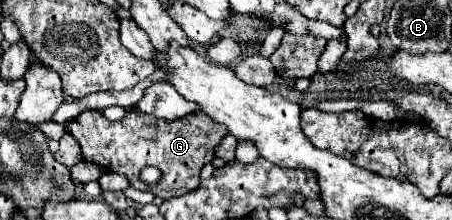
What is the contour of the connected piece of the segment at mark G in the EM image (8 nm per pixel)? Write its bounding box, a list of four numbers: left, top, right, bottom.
[69,111,227,199]

